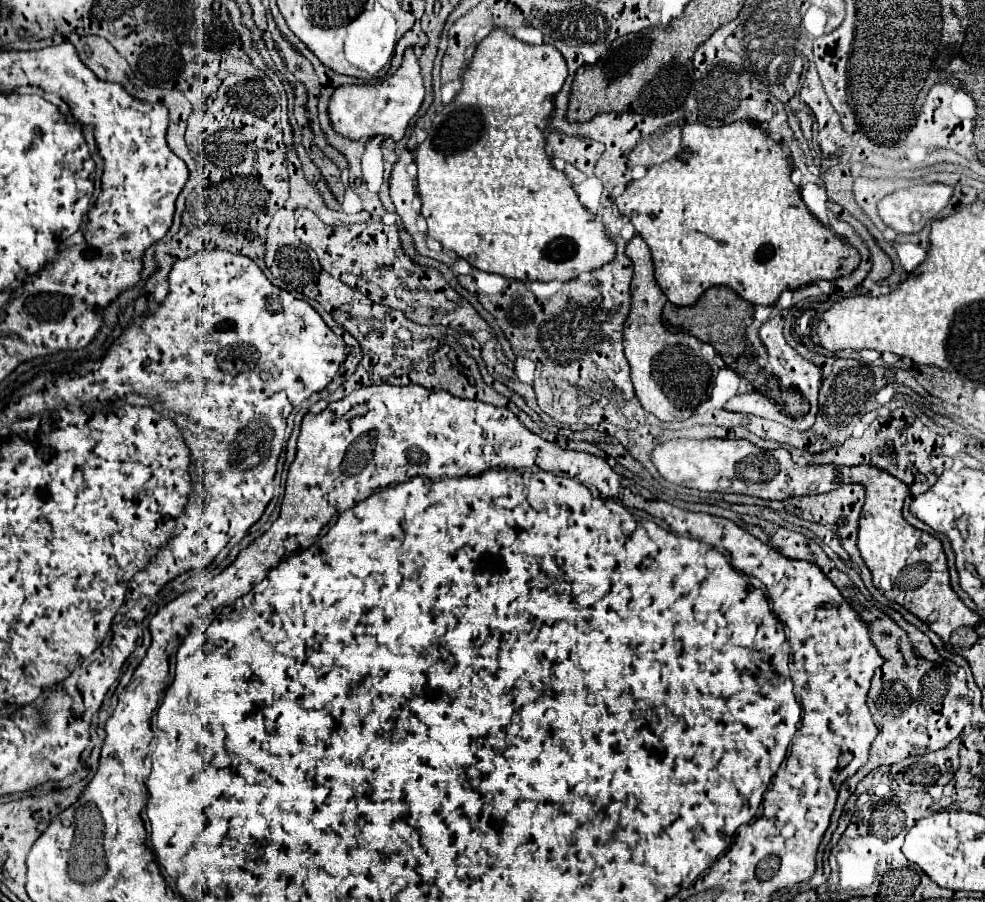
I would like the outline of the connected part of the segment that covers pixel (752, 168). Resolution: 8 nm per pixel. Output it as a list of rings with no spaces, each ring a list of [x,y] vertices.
[[[740,120],[734,122],[730,126],[722,126],[722,128],[708,128],[706,124],[688,124],[682,130],[682,150],[678,152],[678,156],[674,156],[668,162],[662,162],[658,166],[648,168],[646,176],[640,180],[634,180],[626,186],[626,190],[616,196],[616,206],[620,210],[622,216],[628,216],[628,220],[634,224],[636,234],[644,238],[644,242],[648,244],[650,252],[652,252],[652,262],[654,262],[654,278],[658,282],[658,286],[662,288],[662,292],[666,294],[666,298],[674,304],[674,306],[692,306],[708,288],[712,286],[728,286],[732,288],[738,296],[742,296],[744,300],[748,300],[750,304],[762,304],[762,306],[772,306],[776,304],[776,300],[780,298],[780,294],[784,290],[796,290],[800,286],[818,282],[818,280],[836,280],[840,276],[846,276],[850,272],[856,270],[856,266],[860,264],[860,256],[858,252],[844,244],[838,236],[834,236],[826,224],[822,224],[820,220],[816,220],[806,204],[800,198],[798,188],[790,182],[790,174],[792,168],[786,162],[786,154],[780,148],[780,142],[774,142],[766,132],[762,132],[756,124],[752,124],[750,120]]]

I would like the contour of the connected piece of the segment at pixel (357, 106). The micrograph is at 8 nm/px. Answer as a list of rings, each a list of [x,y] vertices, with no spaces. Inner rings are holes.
[[[408,48],[404,52],[402,66],[386,80],[374,84],[344,84],[336,88],[328,104],[330,126],[348,140],[368,140],[374,136],[384,136],[392,140],[402,140],[408,122],[416,116],[420,104],[424,100],[424,84],[420,76],[418,58]]]

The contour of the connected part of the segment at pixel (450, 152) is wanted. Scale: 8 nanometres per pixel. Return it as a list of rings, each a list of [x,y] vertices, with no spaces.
[[[492,30],[490,36],[486,36],[474,52],[472,62],[468,64],[464,76],[462,76],[462,90],[460,94],[448,104],[444,106],[442,112],[436,114],[432,128],[428,130],[428,138],[416,148],[416,164],[418,164],[418,194],[422,200],[422,210],[420,214],[426,218],[428,222],[428,236],[438,240],[442,244],[444,250],[452,250],[456,252],[460,258],[468,260],[470,266],[482,270],[482,272],[494,272],[500,274],[504,278],[514,278],[514,280],[540,280],[540,282],[550,282],[550,280],[560,280],[560,282],[568,282],[574,280],[578,274],[586,272],[586,270],[596,270],[602,264],[610,262],[616,254],[616,246],[614,242],[606,236],[602,222],[590,214],[588,210],[584,210],[578,202],[576,192],[572,190],[572,182],[564,176],[564,172],[558,172],[552,166],[552,160],[546,156],[544,146],[544,130],[546,130],[546,116],[550,116],[550,108],[554,108],[554,104],[550,104],[550,100],[554,100],[554,92],[558,92],[558,88],[562,88],[564,80],[568,76],[568,68],[566,68],[566,60],[562,58],[562,54],[550,46],[550,44],[542,44],[542,46],[530,46],[524,44],[520,40],[516,40],[514,36],[508,36],[502,30]]]

